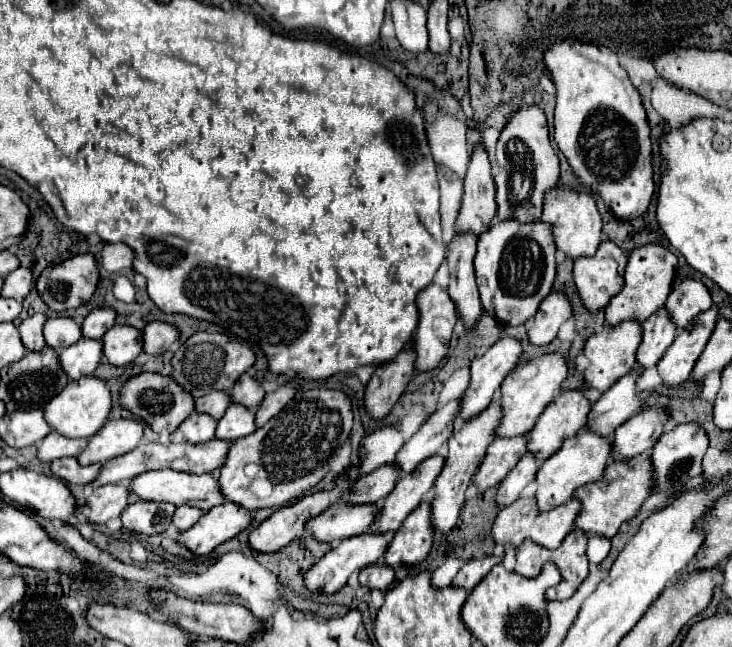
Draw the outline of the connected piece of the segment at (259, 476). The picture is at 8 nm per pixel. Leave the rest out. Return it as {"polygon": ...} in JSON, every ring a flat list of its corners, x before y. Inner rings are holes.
{"polygon":[[342,390,298,392,270,422,230,446,218,480,222,494,246,510,280,508,296,500,328,474,330,458,350,436,352,418,352,402]]}

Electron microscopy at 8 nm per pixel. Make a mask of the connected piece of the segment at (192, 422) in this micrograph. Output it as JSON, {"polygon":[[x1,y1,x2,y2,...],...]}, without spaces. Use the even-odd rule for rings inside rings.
{"polygon":[[192,412,180,424,180,430,184,432,184,438,188,442,198,444,198,442,206,442,206,440,212,440,214,438,216,424,218,424,218,420,216,418,210,418,210,414,196,414,196,412]]}

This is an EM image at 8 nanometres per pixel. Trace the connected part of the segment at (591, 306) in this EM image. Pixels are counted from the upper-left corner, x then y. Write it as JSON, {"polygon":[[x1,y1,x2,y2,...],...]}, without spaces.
{"polygon":[[604,238,594,258,574,260,574,282,588,310,600,310,622,290,628,258,622,248]]}

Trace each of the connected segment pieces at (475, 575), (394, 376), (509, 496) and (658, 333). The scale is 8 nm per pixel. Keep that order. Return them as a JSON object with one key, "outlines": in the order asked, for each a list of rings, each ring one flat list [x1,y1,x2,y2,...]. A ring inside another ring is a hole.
{"outlines":[[[484,556,480,560,472,558,460,568,456,578,452,580,452,586,462,586,466,592,472,592,474,586,480,582,480,578,500,562,502,562,500,556]],[[412,342,406,344,402,352,398,352,398,358,394,362,388,362,386,366,378,366,378,370,372,374,368,386,366,386,366,408,372,418,382,420,392,406,398,402,402,392,406,390,408,382,414,376,414,362,416,354,412,348]],[[530,452,524,458,520,458,520,462,514,466,514,470,500,484,500,490,496,496,496,502,500,508,512,504,520,496,522,488,534,480,534,472,538,472,538,466,540,466,540,462]],[[662,306,662,310,654,314,654,318,648,318,646,322,642,322,642,330,644,330,644,338,638,348,636,362,642,368,650,368,658,364,664,350,674,342,678,330,674,330,674,322,666,318,666,306]]]}

